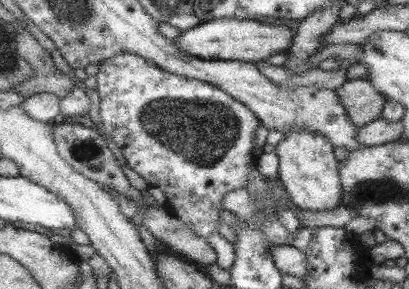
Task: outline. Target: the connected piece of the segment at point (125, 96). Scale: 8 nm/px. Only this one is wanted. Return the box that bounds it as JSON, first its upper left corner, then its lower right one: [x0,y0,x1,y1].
[98,54,262,271]

